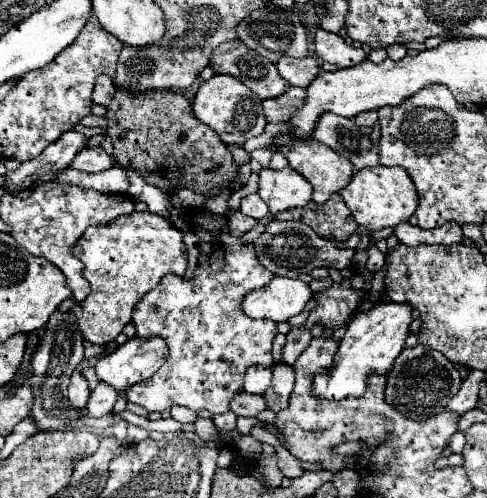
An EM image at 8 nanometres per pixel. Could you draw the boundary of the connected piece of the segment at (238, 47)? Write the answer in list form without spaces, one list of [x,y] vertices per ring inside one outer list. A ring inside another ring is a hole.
[[[238,39],[222,43],[212,53],[210,65],[216,69],[216,73],[228,73],[242,81],[260,99],[270,99],[290,89],[272,61],[244,47],[244,43]]]

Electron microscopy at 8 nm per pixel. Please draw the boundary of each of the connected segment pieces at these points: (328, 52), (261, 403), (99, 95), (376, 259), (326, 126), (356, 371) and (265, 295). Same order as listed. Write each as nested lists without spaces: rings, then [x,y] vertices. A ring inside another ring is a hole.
[[[322,29],[316,31],[314,37],[314,49],[318,53],[318,57],[322,57],[328,63],[334,63],[336,67],[352,67],[360,61],[366,59],[364,49],[350,45],[346,39],[342,39],[336,33],[326,33]]]
[[[240,393],[232,399],[230,409],[236,415],[244,415],[244,417],[256,417],[260,411],[266,409],[266,401],[262,395],[250,395],[250,393]]]
[[[100,75],[100,77],[96,77],[96,83],[94,83],[92,101],[98,103],[98,105],[108,107],[108,103],[110,103],[112,97],[114,97],[114,91],[116,91],[116,87],[114,87],[112,77],[108,77],[108,75]]]
[[[374,245],[374,247],[370,247],[368,249],[368,263],[366,263],[366,269],[374,275],[374,273],[378,273],[382,267],[384,267],[384,253],[380,253],[378,251],[378,247]]]
[[[324,113],[318,119],[312,139],[332,147],[336,153],[350,159],[356,169],[374,167],[380,163],[378,145],[374,145],[370,137],[358,131],[354,119],[346,119],[334,113]]]
[[[382,301],[376,303],[370,311],[358,313],[346,329],[346,335],[338,347],[338,353],[334,355],[334,365],[330,367],[330,371],[326,375],[314,377],[314,395],[328,401],[340,401],[348,395],[362,395],[366,389],[366,377],[370,373],[384,375],[392,369],[394,359],[406,345],[410,323],[412,307],[408,303]]]
[[[274,277],[266,287],[248,293],[242,309],[252,319],[272,319],[280,323],[298,315],[312,295],[310,287],[300,279]]]

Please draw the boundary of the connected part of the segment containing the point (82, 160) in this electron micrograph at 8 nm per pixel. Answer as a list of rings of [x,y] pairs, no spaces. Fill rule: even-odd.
[[[94,147],[94,149],[82,149],[74,157],[70,167],[78,169],[78,171],[86,171],[86,173],[100,173],[114,165],[116,165],[114,157],[110,157],[102,147]]]

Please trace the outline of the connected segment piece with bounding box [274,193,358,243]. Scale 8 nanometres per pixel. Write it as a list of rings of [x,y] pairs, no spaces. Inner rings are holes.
[[[338,193],[332,195],[322,205],[310,201],[306,207],[296,207],[296,209],[286,209],[284,213],[276,213],[274,219],[306,223],[310,229],[316,231],[316,235],[324,239],[334,239],[338,243],[348,241],[350,235],[356,233],[358,229],[356,221],[352,219],[352,213],[348,213],[348,207],[344,205]]]

